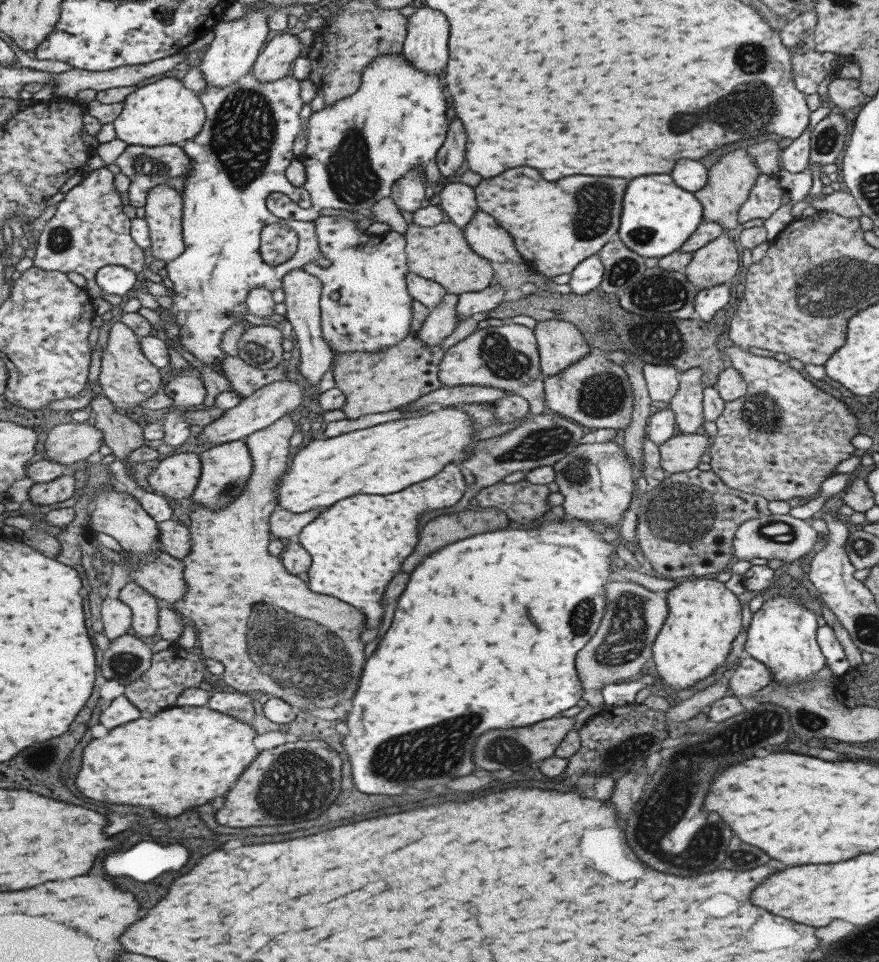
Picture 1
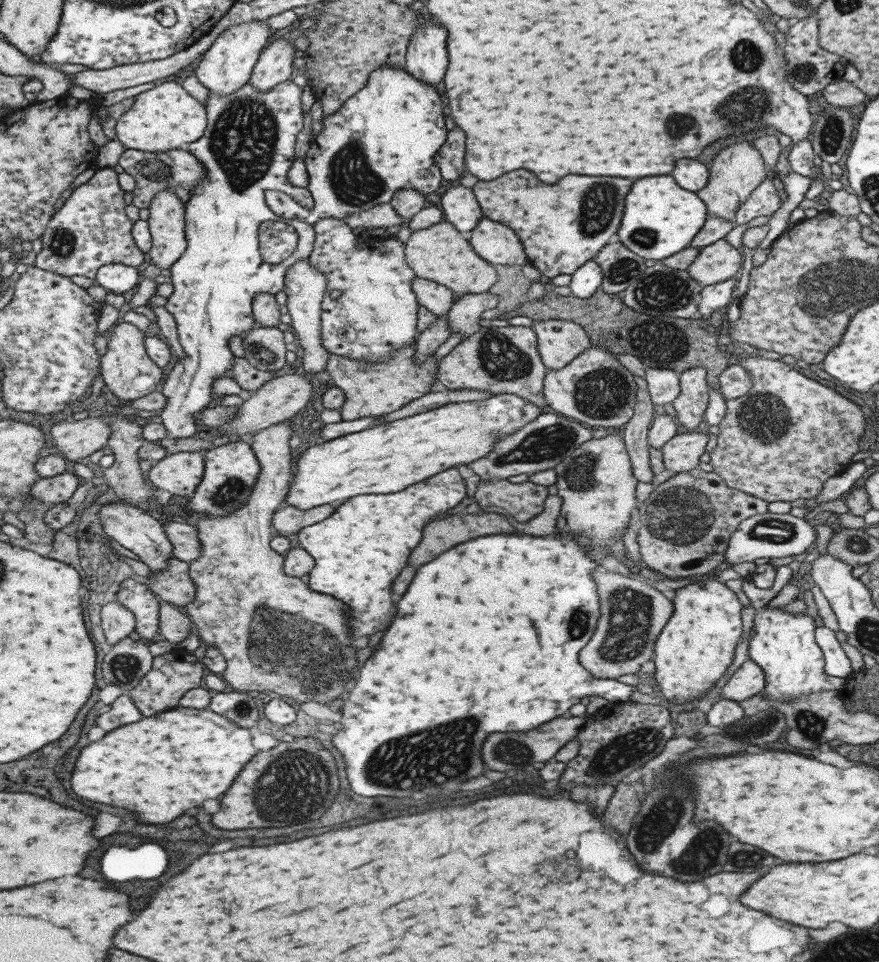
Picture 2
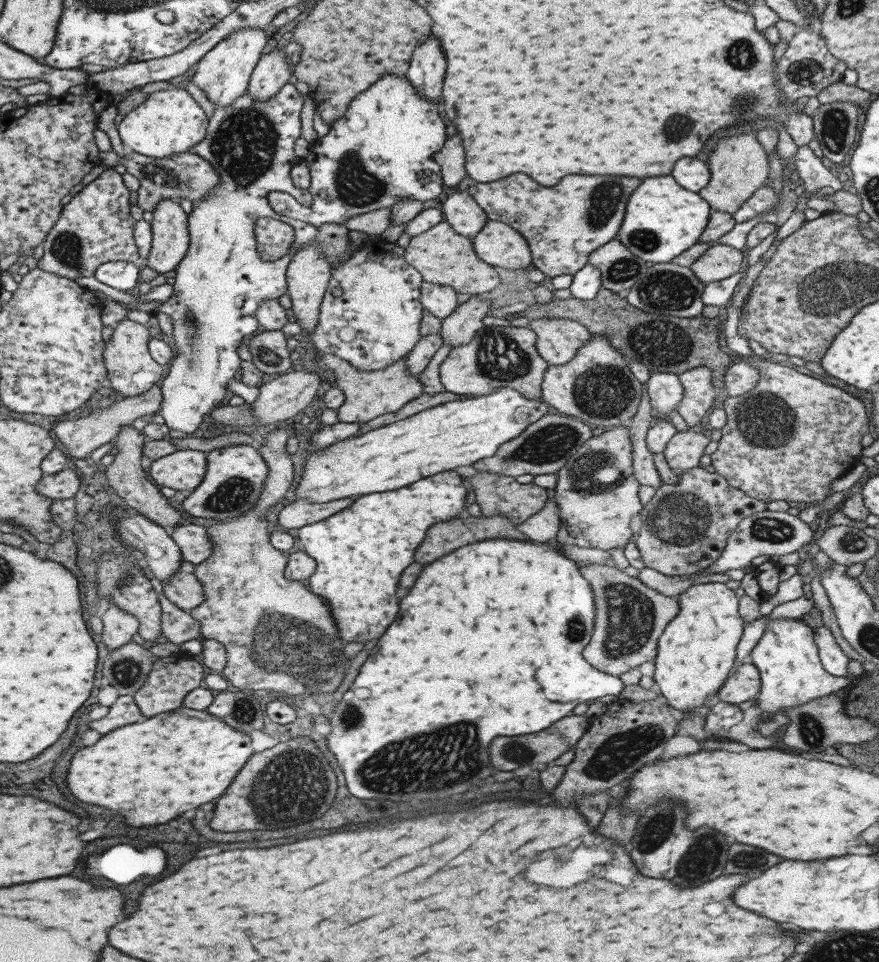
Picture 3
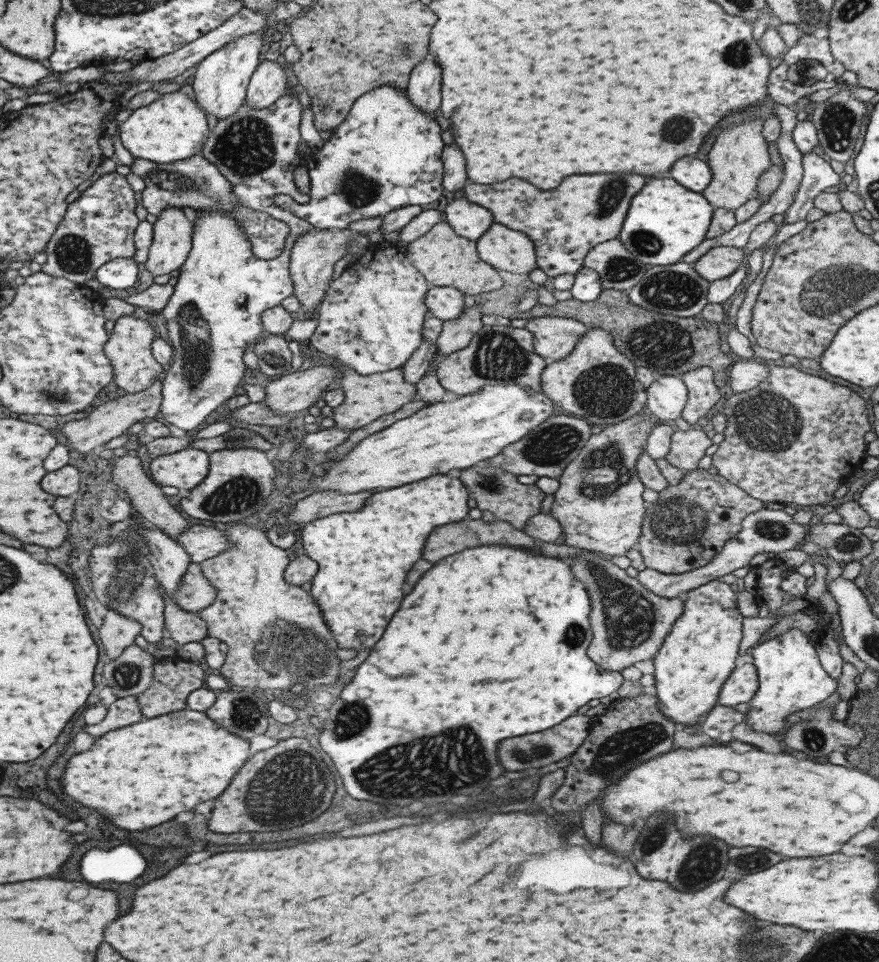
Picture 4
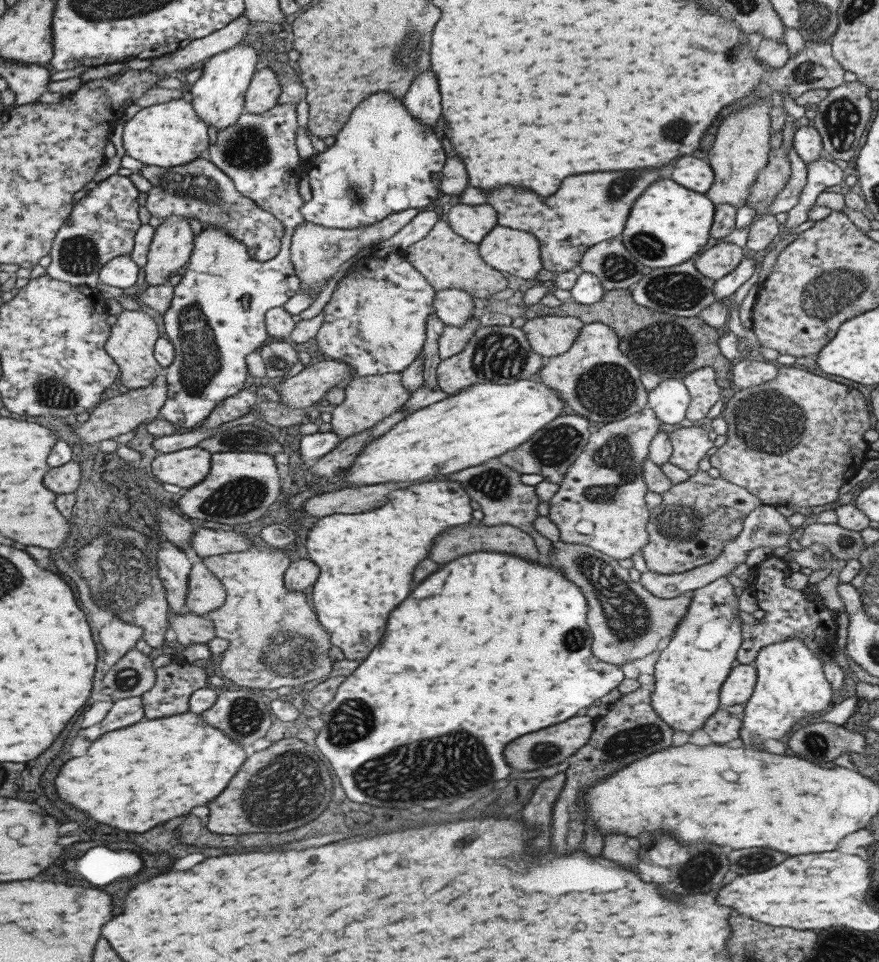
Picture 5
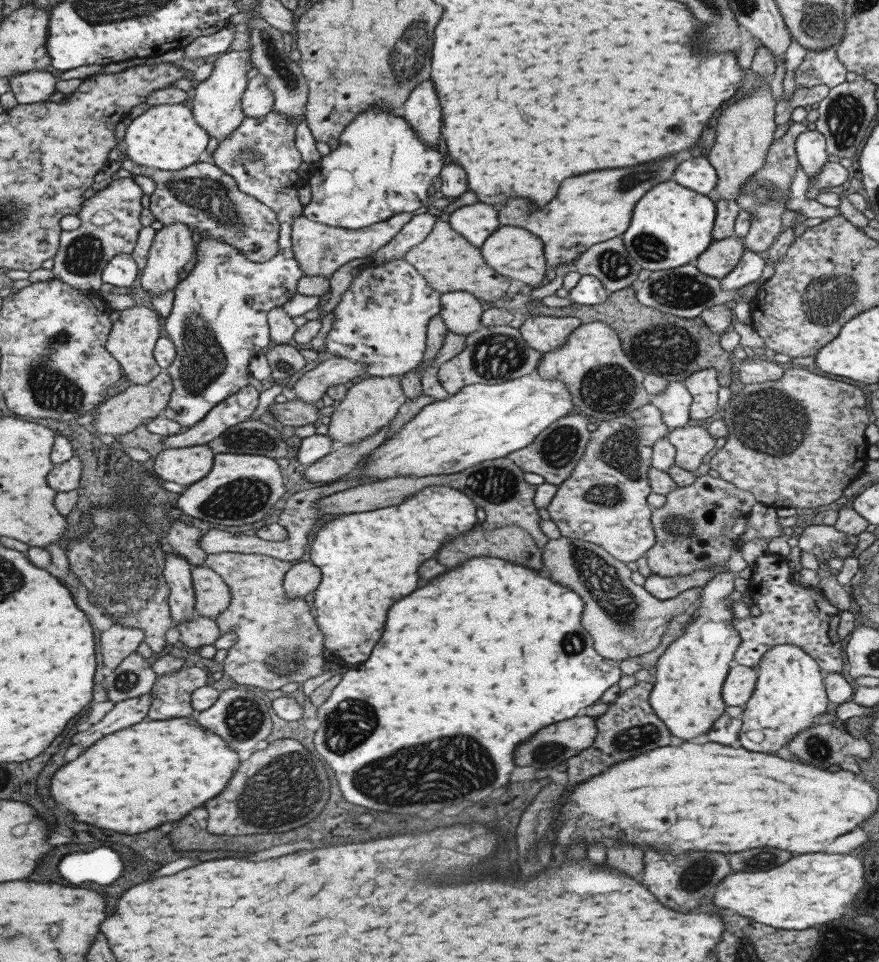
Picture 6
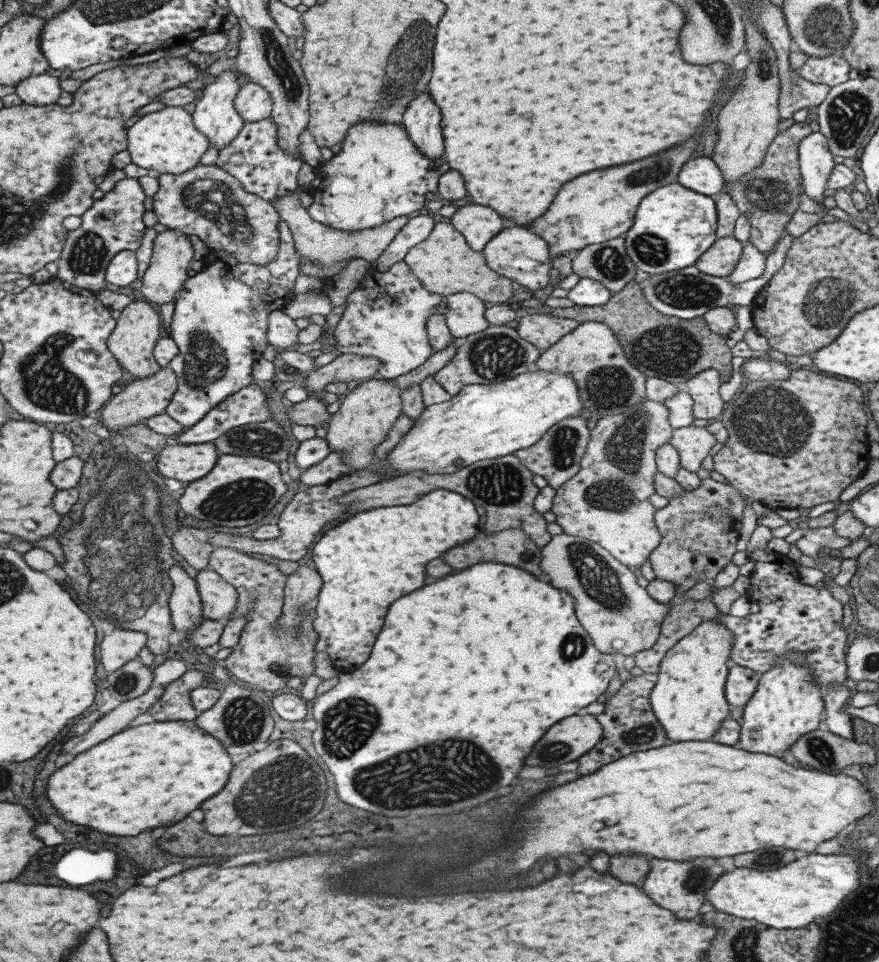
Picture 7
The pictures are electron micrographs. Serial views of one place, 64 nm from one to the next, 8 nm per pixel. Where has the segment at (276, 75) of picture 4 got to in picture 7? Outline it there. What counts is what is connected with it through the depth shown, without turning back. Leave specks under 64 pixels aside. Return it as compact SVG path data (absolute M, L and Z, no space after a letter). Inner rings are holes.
M248 82L240 87L240 91L234 97L234 108L245 123L258 122L264 118L271 118L273 102L265 88Z

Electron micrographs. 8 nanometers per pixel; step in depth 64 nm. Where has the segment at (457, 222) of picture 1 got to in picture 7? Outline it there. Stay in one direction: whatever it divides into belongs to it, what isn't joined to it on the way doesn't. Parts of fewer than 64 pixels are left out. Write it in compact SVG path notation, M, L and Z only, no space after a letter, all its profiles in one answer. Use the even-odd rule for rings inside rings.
M478 204L460 207L451 220L451 226L465 237L467 244L476 252L484 251L484 246L504 228L500 214Z

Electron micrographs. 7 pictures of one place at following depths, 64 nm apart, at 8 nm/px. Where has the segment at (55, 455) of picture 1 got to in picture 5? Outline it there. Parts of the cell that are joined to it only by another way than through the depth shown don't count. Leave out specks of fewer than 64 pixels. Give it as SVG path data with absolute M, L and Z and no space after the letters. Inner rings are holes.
M166 373L157 376L150 385L144 388L128 389L126 393L101 402L90 411L89 419L81 423L72 430L81 439L81 442L88 444L98 444L107 438L115 439L120 434L128 434L142 423L152 422L160 415L162 406L168 398L168 383L166 383Z

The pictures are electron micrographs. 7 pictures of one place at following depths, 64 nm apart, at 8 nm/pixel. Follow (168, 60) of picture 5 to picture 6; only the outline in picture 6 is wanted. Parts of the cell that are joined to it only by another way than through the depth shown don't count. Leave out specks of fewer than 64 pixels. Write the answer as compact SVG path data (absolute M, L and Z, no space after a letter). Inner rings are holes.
M229 24L210 36L195 38L191 43L188 43L188 46L184 47L184 60L226 52L234 40L235 32L235 25Z

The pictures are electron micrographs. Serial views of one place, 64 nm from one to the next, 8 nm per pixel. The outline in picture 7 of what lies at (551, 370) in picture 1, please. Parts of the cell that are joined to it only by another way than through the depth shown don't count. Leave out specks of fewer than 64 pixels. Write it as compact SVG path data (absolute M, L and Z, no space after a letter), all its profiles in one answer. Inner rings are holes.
M521 311L517 334L542 352L551 348L578 325L574 318L560 318L548 312Z

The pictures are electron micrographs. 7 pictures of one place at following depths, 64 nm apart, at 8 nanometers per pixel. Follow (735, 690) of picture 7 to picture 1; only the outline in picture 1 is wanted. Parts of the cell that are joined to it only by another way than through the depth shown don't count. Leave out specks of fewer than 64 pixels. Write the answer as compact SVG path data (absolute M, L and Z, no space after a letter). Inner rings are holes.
M745 655L730 677L729 695L736 698L749 696L769 686L772 681L772 674L764 664Z

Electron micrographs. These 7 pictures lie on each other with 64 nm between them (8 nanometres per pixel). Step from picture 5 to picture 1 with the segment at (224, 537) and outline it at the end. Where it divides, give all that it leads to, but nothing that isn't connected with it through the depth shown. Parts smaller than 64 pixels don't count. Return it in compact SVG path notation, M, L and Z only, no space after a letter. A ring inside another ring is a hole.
M175 518L158 522L158 539L160 539L158 547L162 547L164 553L171 554L181 561L192 550L190 529Z

